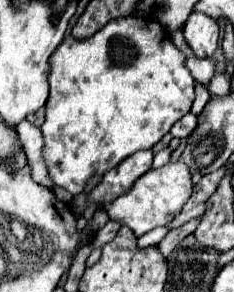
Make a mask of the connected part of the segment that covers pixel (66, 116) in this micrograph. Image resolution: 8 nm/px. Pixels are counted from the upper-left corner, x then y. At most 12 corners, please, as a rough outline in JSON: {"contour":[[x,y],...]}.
{"contour":[[151,17],[53,53],[43,155],[79,195],[189,113]]}

